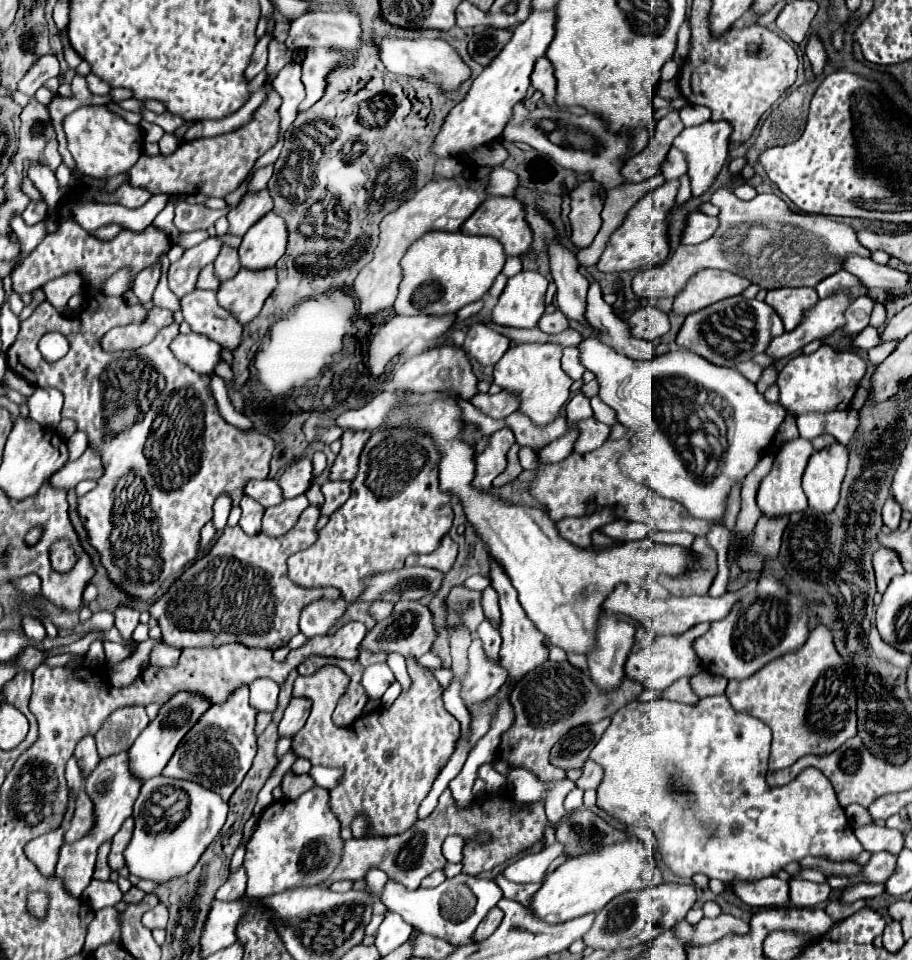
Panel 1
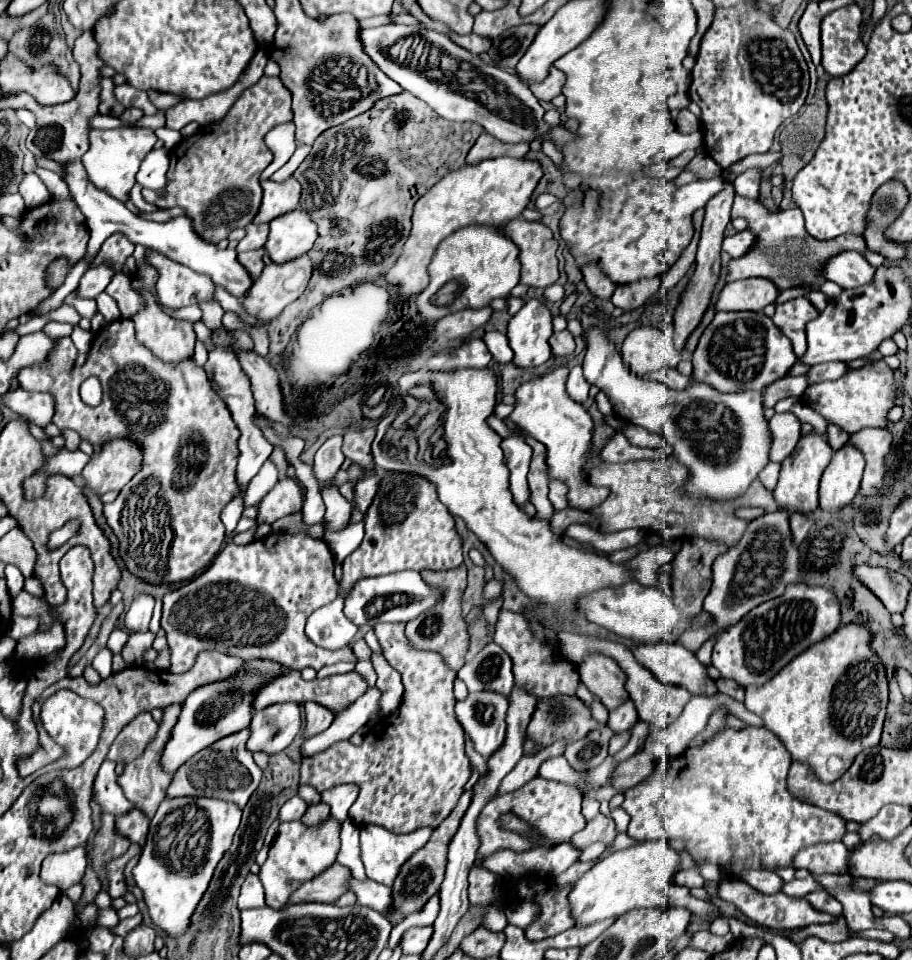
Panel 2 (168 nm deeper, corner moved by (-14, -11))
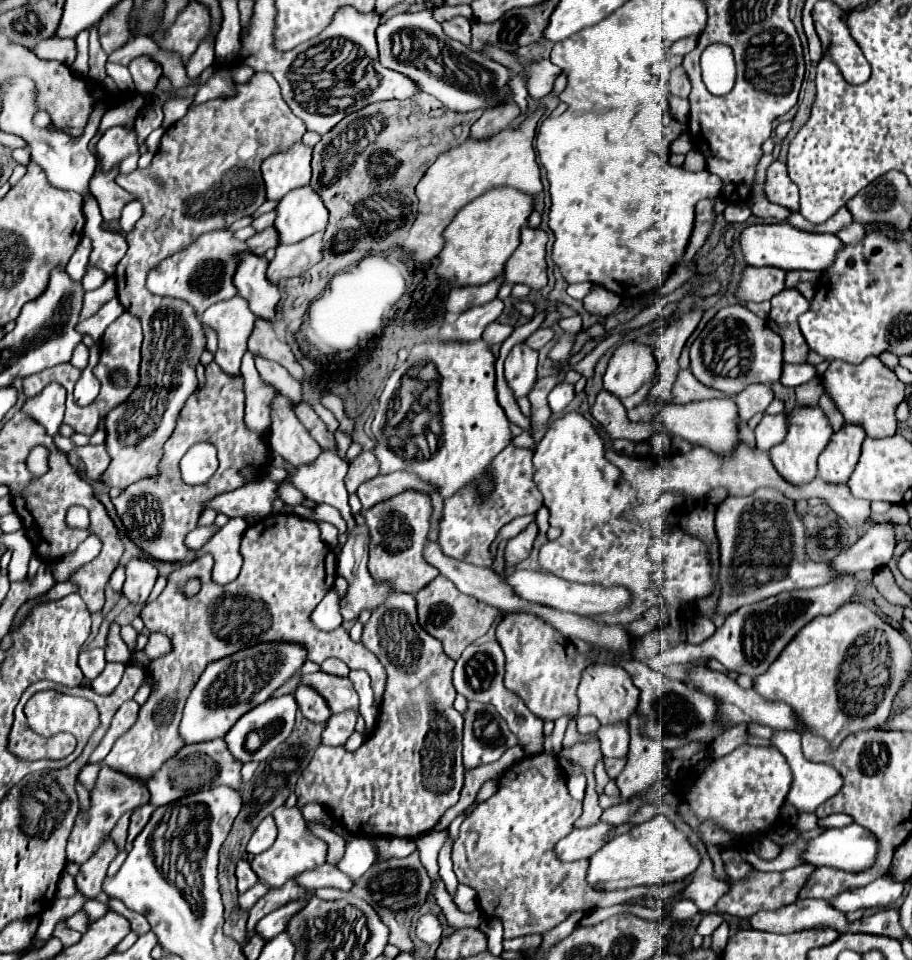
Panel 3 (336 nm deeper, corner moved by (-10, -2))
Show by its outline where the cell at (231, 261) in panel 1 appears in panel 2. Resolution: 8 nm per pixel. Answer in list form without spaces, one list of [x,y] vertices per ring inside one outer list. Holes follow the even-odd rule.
[[[259,248],[259,250],[249,250],[249,252],[241,252],[241,254],[239,254],[239,262],[251,272],[253,278],[257,278],[259,272],[263,270],[263,254],[265,254],[263,248]]]

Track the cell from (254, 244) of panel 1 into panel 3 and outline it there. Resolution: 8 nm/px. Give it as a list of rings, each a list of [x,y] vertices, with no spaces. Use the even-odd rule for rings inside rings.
[[[299,187],[287,193],[275,207],[275,229],[281,245],[299,243],[301,239],[327,227],[327,209],[311,187]]]

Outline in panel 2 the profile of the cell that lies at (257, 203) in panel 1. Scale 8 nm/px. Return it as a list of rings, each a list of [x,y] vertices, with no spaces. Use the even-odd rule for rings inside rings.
[[[289,176],[285,182],[261,180],[261,186],[263,186],[263,204],[253,220],[255,224],[271,222],[273,218],[291,212],[299,206],[301,182],[295,176]]]

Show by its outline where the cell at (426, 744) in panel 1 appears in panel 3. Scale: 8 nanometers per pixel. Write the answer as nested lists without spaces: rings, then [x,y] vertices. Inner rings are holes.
[[[407,593],[391,595],[385,605],[371,613],[369,623],[363,629],[361,643],[377,655],[387,671],[387,689],[379,707],[375,729],[367,735],[365,743],[357,751],[347,751],[345,745],[319,745],[311,763],[299,775],[295,787],[297,805],[305,805],[309,801],[321,803],[329,809],[339,825],[355,835],[399,835],[415,839],[435,827],[441,815],[459,801],[459,793],[463,787],[463,717],[453,707],[455,687],[451,683],[455,661],[451,661],[451,657],[443,651],[441,643],[435,637],[419,627],[415,597]],[[437,717],[441,719],[441,723],[433,723]]]

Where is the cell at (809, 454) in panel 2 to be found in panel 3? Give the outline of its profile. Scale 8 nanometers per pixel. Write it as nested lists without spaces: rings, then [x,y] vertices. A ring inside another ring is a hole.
[[[795,407],[791,411],[791,415],[793,417],[789,419],[789,433],[787,433],[785,441],[775,445],[769,451],[769,457],[771,457],[773,467],[779,471],[779,475],[787,483],[791,483],[795,487],[801,487],[801,485],[807,485],[815,479],[817,457],[825,449],[825,445],[829,443],[829,439],[833,435],[833,429],[831,429],[829,421],[823,417],[823,411],[819,407]]]

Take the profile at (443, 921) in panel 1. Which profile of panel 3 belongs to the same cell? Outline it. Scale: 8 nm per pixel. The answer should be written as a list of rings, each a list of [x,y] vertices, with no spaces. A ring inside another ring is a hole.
[[[325,863],[313,871],[305,871],[301,875],[297,875],[297,883],[307,887],[307,889],[319,889],[319,887],[335,887],[341,891],[351,891],[355,881],[351,877],[347,877],[345,873],[341,873],[335,865]]]

